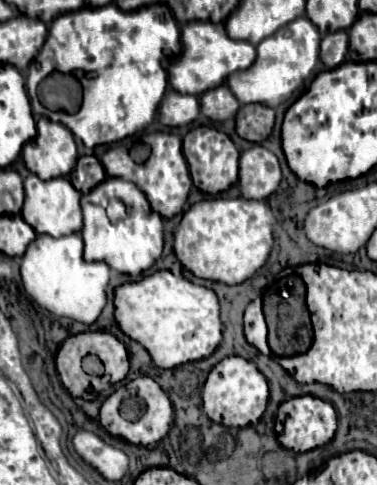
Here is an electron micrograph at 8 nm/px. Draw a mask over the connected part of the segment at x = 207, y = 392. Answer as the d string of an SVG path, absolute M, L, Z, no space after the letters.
M227 356L207 376L203 386L203 410L205 414L225 426L255 426L269 402L269 386L265 376L257 370L253 362L247 362L241 356Z

